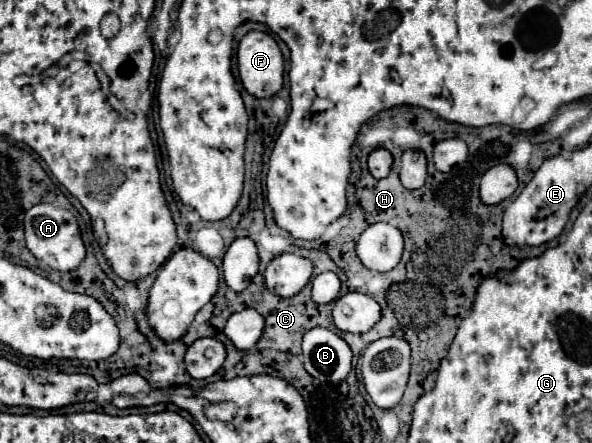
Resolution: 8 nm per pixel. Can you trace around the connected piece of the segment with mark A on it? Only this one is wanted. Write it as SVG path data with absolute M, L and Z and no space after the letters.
M41 203L31 207L25 213L25 239L29 251L43 263L47 263L51 269L57 271L75 271L79 263L85 259L85 245L79 233L77 219L71 211L63 207L55 207L51 203Z

